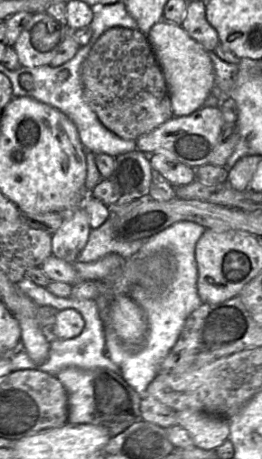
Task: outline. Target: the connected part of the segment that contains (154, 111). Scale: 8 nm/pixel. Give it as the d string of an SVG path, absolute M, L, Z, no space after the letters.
M113 27L95 42L81 67L84 96L100 122L125 140L136 140L173 117L164 74L146 34Z

